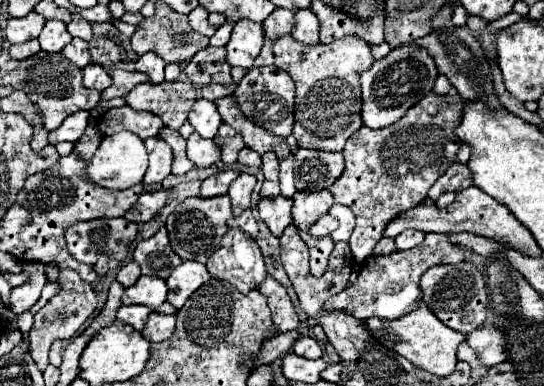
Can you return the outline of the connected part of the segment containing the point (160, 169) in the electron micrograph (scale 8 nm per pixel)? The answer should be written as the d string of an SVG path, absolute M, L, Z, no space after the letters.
M145 139L149 153L149 169L143 177L143 183L159 183L171 173L171 149L163 139Z

